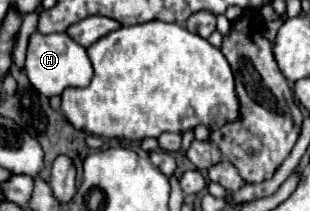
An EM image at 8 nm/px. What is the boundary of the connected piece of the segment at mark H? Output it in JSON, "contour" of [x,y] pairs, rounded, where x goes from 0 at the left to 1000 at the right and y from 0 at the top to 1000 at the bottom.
{"contour":[[[103,161],[90,209],[90,265],[84,265],[84,351],[97,398],[142,455],[187,455],[213,417],[265,417],[284,408],[297,379],[297,294],[277,256],[277,227],[239,199],[219,161]]]}

